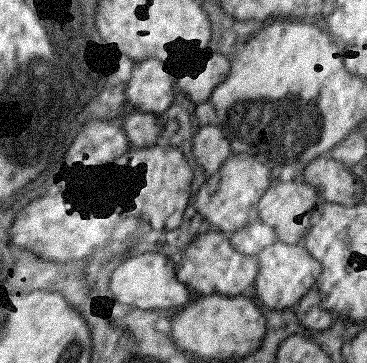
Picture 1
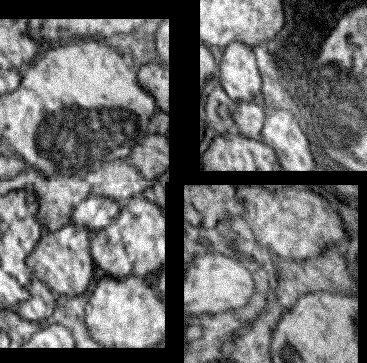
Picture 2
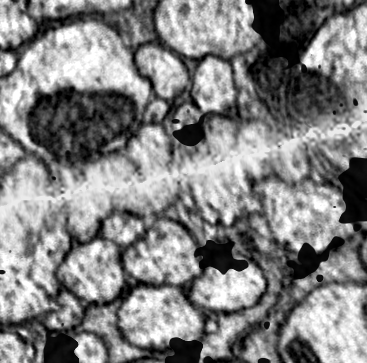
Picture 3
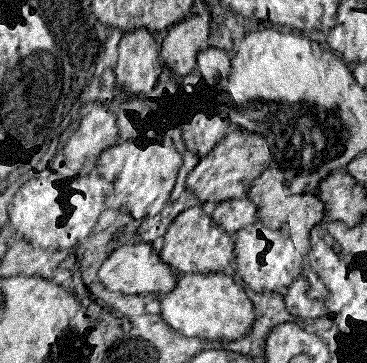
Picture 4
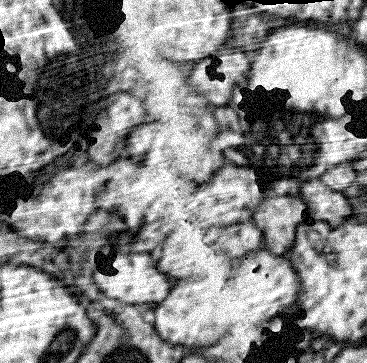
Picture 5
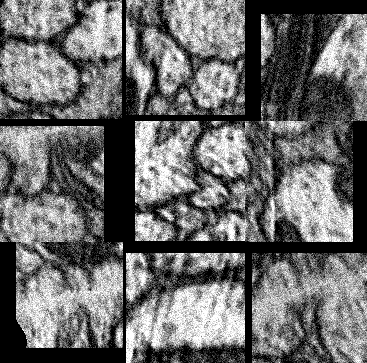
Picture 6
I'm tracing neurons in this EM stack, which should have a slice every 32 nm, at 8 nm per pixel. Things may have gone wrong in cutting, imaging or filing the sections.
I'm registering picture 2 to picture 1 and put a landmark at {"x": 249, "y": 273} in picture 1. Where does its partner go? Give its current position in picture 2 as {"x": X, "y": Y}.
{"x": 98, "y": 252}

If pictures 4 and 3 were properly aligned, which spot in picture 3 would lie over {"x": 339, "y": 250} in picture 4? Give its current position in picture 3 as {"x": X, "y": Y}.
{"x": 40, "y": 232}

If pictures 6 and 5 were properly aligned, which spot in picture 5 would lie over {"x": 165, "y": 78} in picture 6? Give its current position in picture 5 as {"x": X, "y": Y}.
{"x": 221, "y": 91}

